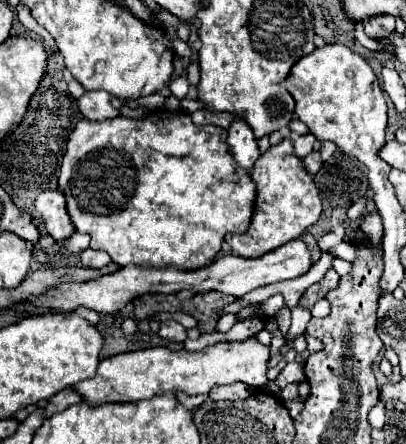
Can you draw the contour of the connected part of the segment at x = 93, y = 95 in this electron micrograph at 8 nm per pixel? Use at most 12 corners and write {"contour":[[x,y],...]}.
{"contour":[[104,90],[84,92],[78,108],[88,120],[118,116]]}

